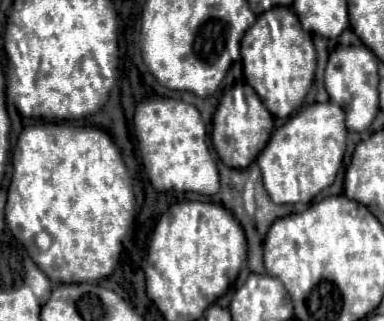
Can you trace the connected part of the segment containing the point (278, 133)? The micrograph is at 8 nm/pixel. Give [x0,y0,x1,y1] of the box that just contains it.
[258,104,346,204]

